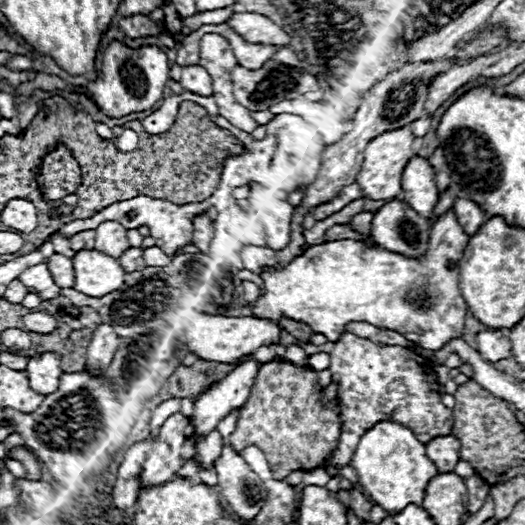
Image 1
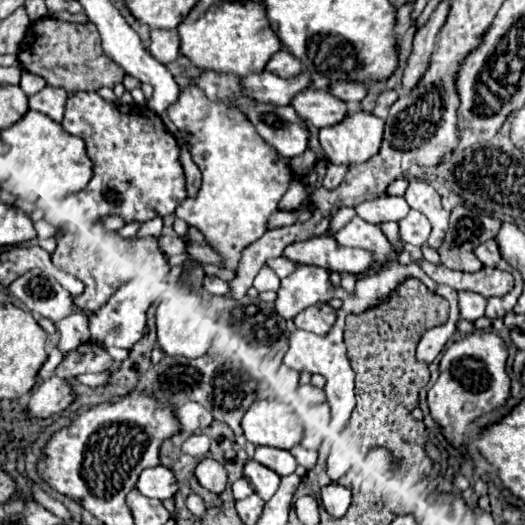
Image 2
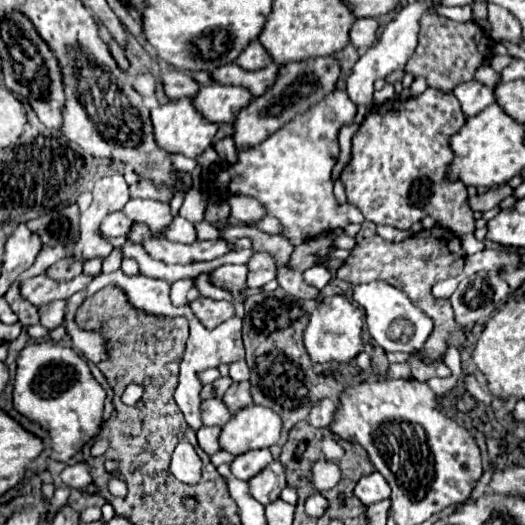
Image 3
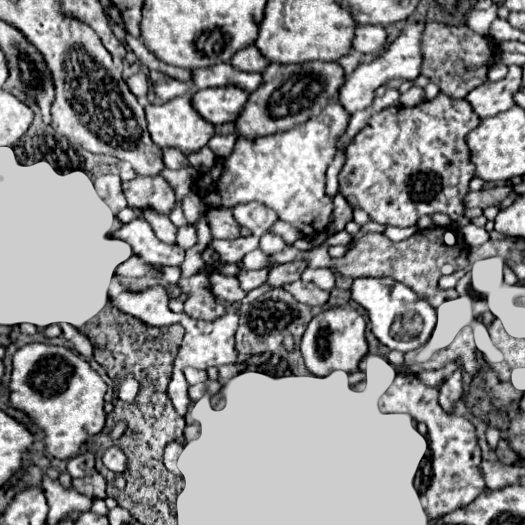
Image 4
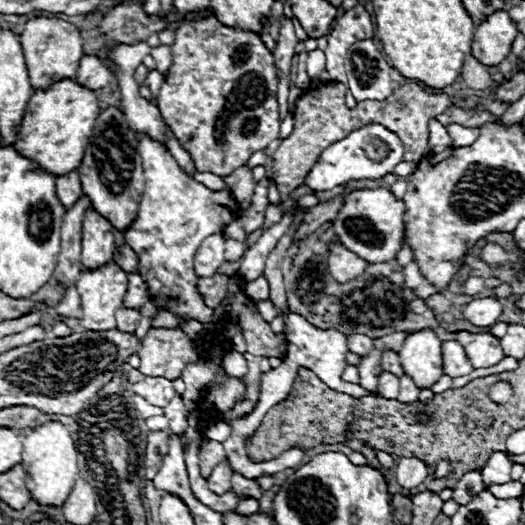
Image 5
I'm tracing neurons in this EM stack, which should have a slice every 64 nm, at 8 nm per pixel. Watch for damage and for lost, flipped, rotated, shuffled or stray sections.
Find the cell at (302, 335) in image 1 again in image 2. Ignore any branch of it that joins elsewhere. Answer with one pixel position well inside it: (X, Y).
(202, 252)

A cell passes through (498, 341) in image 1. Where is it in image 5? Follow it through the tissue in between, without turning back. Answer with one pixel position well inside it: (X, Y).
(93, 73)

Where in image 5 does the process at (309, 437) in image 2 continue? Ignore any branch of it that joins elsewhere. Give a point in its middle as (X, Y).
(410, 393)

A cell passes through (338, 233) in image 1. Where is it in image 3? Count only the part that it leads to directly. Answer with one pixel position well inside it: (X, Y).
(249, 211)

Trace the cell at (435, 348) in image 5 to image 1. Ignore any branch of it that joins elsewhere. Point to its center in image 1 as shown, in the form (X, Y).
(97, 274)

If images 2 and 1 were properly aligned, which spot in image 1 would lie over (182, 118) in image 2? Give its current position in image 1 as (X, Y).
(421, 334)

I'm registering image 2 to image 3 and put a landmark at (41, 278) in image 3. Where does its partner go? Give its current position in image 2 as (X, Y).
(488, 274)

